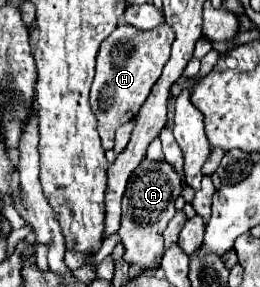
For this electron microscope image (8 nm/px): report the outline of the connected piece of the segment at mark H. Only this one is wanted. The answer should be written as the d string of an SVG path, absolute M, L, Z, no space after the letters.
M126 23L126 25L116 27L102 41L98 57L96 57L96 77L94 77L92 91L90 91L90 105L92 105L92 111L94 111L96 119L98 119L98 133L100 133L104 151L108 151L108 149L114 147L114 131L122 123L132 121L134 115L138 113L138 109L142 107L142 103L146 101L146 97L150 95L152 85L158 81L158 77L162 73L162 67L164 67L164 63L170 57L172 41L174 41L174 29L170 29L166 23L162 23L162 25L158 25L156 29L150 29L150 31L140 31L140 29L136 29L136 27L132 27L132 25Z

